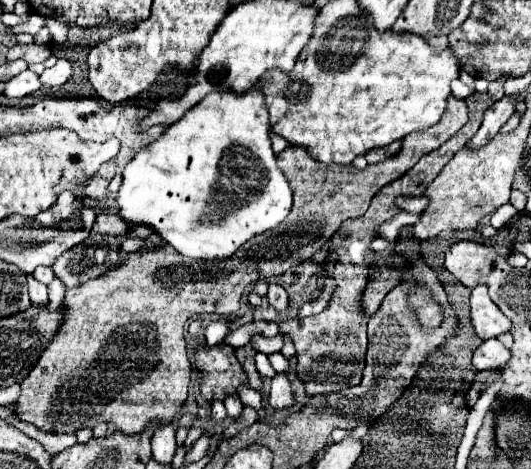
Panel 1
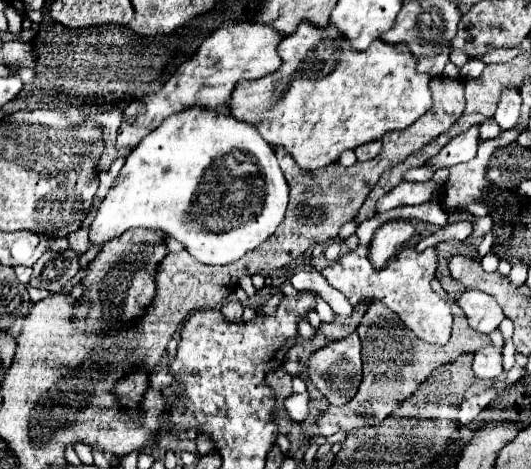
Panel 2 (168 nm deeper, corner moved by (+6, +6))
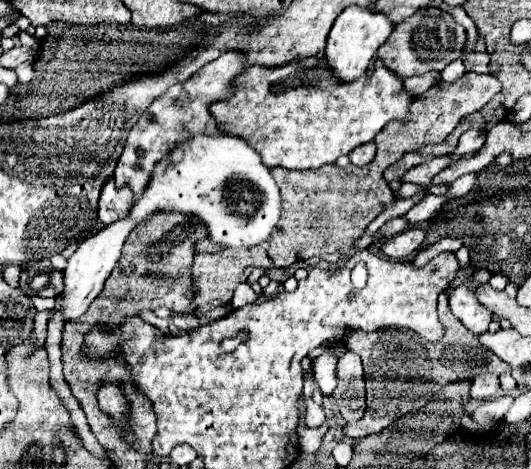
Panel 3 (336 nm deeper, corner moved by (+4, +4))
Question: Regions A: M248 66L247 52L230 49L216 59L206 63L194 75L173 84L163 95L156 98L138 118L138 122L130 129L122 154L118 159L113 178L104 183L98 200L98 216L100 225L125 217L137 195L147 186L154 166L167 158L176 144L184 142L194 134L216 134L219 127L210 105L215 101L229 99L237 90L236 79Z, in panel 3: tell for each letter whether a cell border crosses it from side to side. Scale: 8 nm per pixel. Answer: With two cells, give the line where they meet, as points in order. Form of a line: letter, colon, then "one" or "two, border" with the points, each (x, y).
A: two, border (113, 177), (117, 185), (125, 184), (135, 197)

